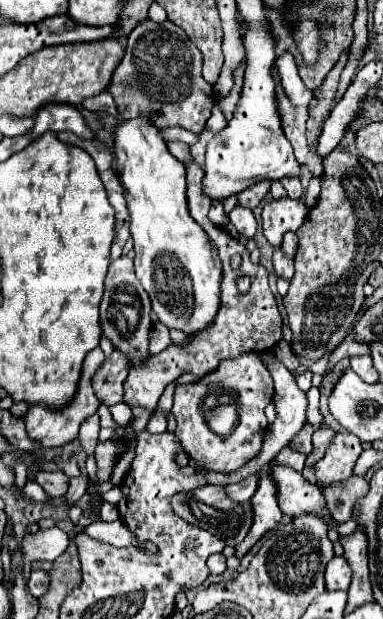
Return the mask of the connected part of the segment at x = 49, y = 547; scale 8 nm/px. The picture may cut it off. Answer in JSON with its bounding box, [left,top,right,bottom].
[20,528,68,582]

